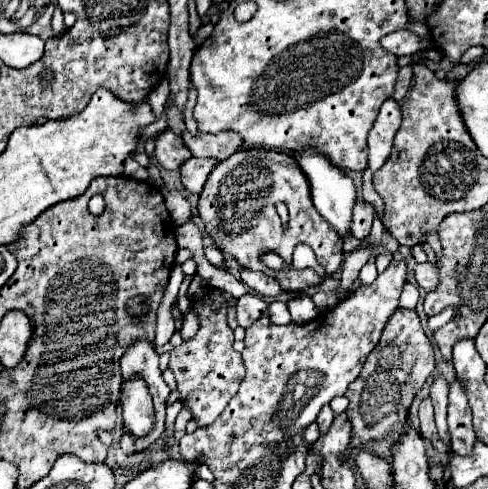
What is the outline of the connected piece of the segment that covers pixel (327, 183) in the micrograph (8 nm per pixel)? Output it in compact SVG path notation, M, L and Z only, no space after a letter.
M303 152L295 156L301 170L305 172L309 186L311 186L311 200L317 208L317 212L329 222L329 226L339 234L341 240L345 240L347 236L351 236L351 210L355 204L355 184L349 176L345 176L339 168L335 168L327 158L323 158L323 154L319 152Z

